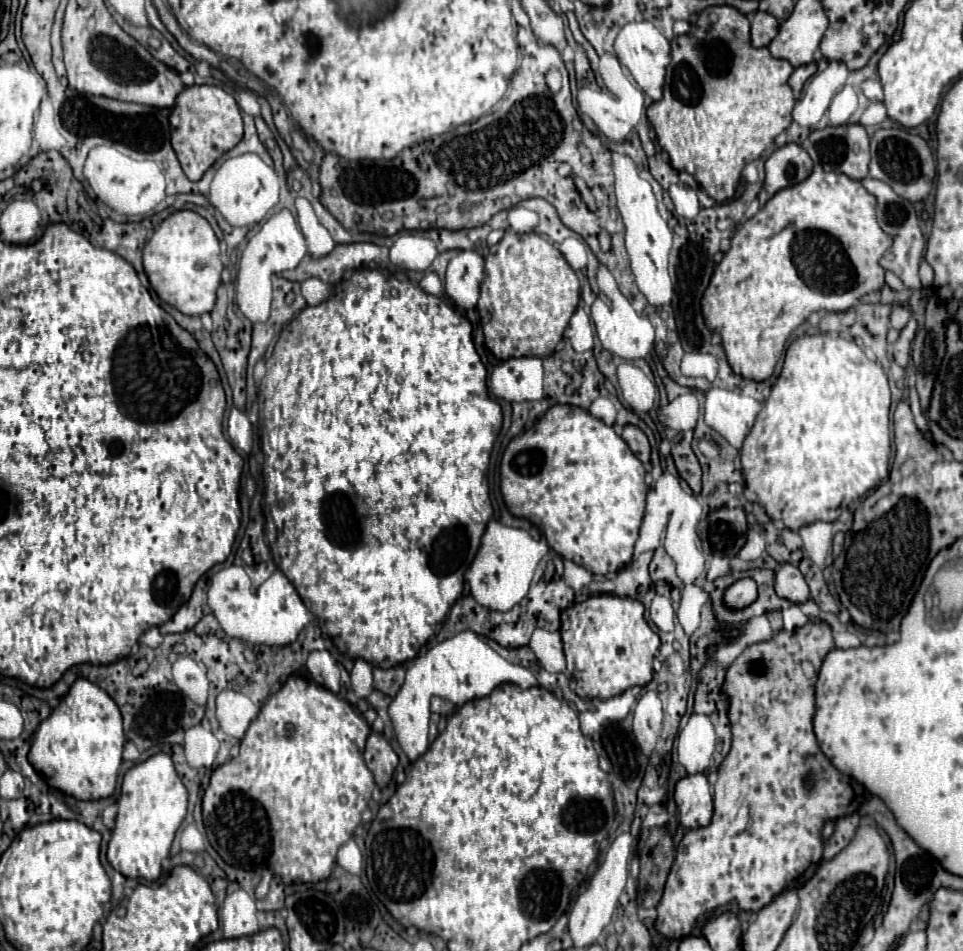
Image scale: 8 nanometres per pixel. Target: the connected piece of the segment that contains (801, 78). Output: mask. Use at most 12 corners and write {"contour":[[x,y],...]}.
{"contour":[[815,62],[799,66],[789,78],[789,86],[799,94],[815,72]]}

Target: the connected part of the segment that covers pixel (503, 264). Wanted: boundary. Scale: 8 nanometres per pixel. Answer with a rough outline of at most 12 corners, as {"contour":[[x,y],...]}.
{"contour":[[537,232],[485,256],[477,309],[499,360],[549,356],[579,278]]}

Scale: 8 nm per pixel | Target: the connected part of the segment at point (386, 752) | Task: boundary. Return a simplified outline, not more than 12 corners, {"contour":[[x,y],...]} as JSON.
{"contour":[[371,732],[365,764],[379,788],[389,784],[397,754],[381,734]]}

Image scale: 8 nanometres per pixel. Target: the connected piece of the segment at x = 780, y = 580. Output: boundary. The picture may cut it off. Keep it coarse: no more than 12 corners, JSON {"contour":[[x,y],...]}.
{"contour":[[795,564],[775,572],[777,596],[809,600],[809,586]]}

